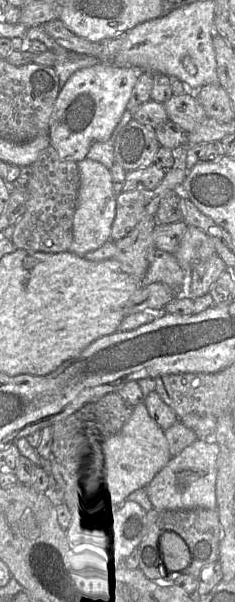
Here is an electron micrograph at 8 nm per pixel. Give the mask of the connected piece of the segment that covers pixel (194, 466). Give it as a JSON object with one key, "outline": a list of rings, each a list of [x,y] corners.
{"outline":[[[197,439],[178,455],[173,456],[145,487],[153,509],[159,511],[216,509],[216,480],[219,446],[210,440]]]}

